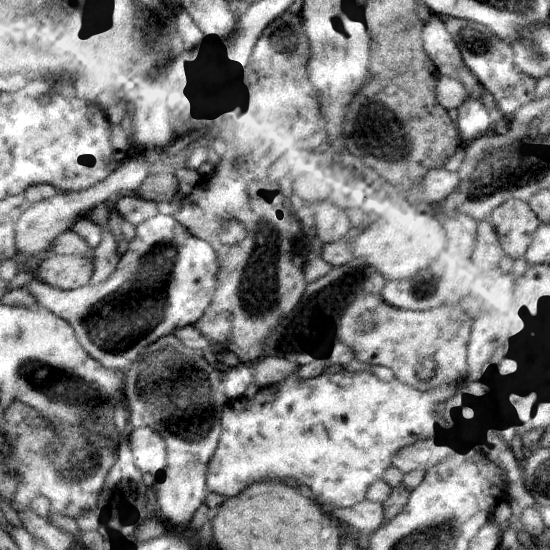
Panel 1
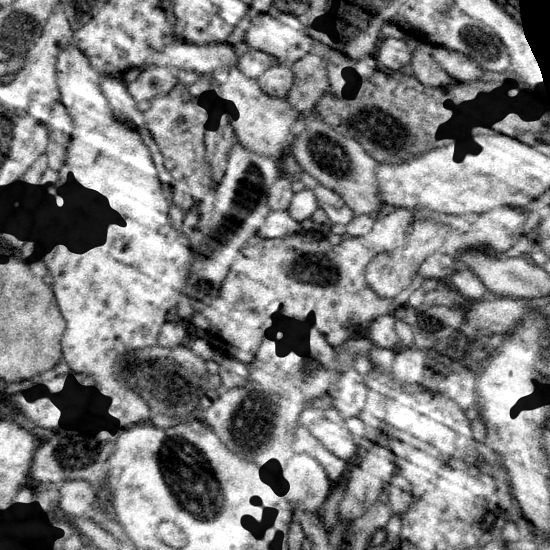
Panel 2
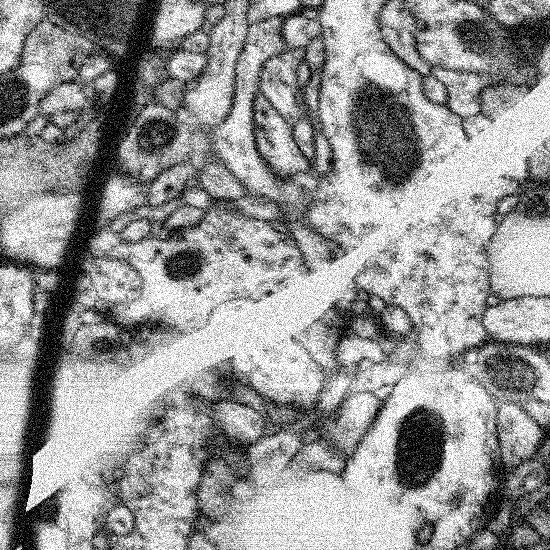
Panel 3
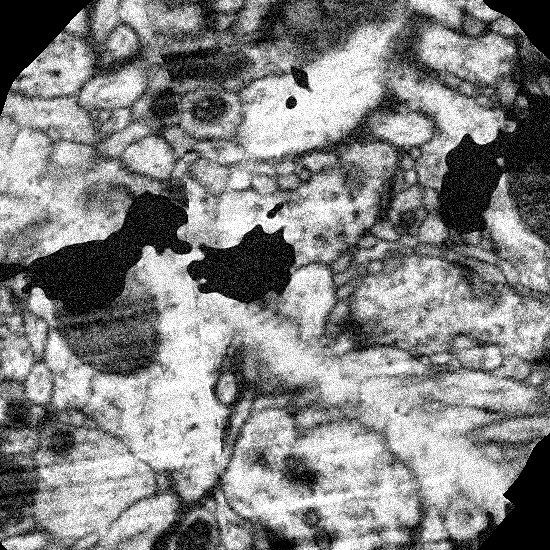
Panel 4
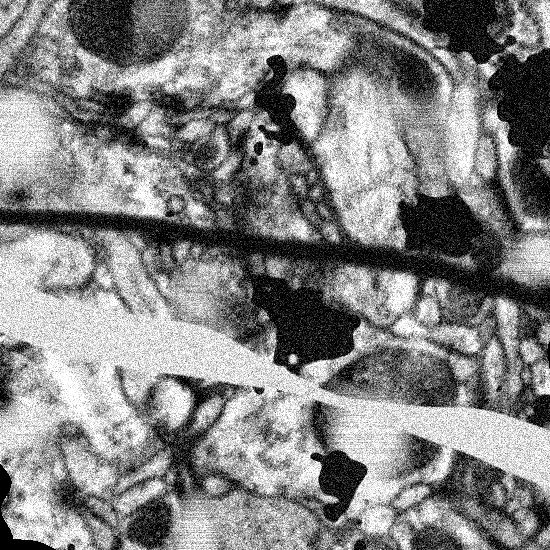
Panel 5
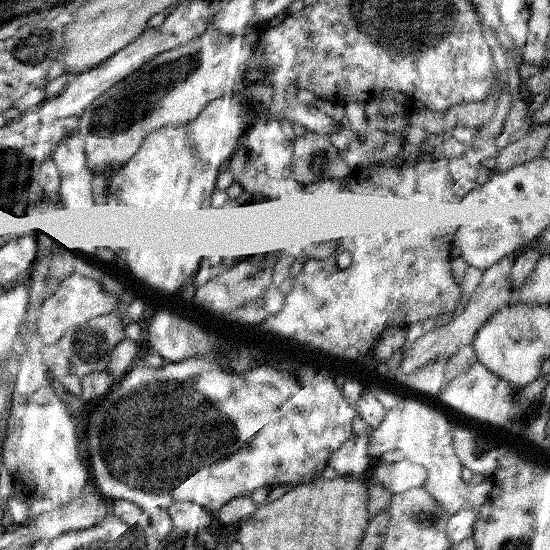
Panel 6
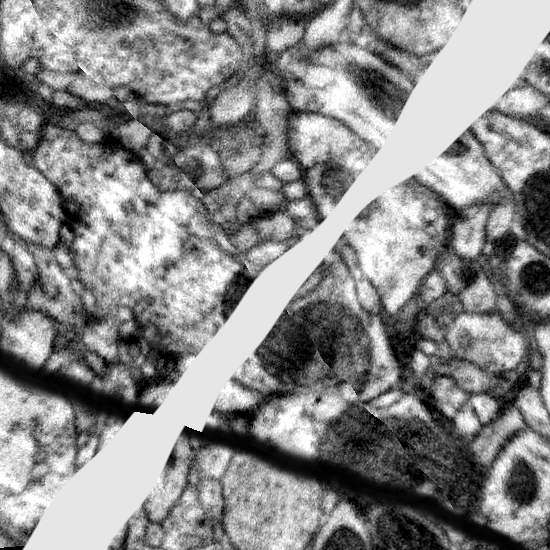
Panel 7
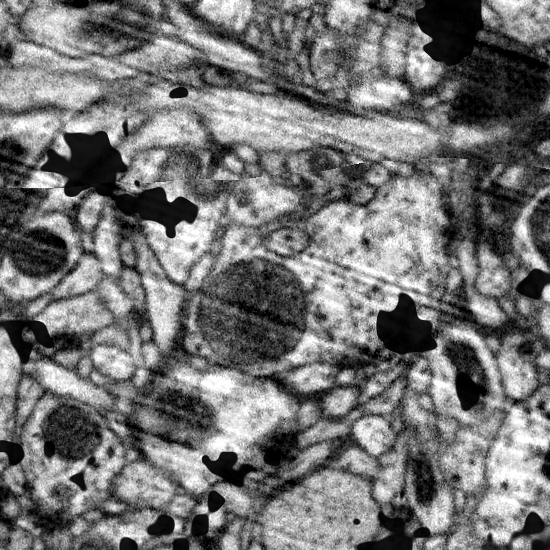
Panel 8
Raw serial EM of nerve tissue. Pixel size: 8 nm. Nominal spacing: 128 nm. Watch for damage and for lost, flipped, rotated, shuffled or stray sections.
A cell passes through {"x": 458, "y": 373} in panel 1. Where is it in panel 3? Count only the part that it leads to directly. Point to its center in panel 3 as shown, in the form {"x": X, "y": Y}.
{"x": 279, "y": 82}

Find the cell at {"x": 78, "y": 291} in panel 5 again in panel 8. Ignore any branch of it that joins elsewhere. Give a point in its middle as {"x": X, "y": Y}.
{"x": 342, "y": 400}

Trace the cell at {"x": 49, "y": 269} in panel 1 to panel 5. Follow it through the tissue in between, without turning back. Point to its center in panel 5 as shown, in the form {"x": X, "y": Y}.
{"x": 27, "y": 268}

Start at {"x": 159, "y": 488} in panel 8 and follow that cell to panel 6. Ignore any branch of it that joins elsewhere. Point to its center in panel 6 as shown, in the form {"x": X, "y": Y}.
{"x": 82, "y": 514}

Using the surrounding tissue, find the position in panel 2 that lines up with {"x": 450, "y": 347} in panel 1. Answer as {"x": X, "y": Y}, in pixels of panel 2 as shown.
{"x": 167, "y": 109}

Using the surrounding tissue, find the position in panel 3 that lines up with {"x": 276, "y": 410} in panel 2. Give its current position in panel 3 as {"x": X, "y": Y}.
{"x": 319, "y": 422}

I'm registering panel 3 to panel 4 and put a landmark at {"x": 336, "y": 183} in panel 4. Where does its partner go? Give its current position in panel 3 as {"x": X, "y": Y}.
{"x": 131, "y": 266}

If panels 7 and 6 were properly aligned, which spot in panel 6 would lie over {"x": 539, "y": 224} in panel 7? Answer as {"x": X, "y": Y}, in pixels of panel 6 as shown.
{"x": 13, "y": 199}

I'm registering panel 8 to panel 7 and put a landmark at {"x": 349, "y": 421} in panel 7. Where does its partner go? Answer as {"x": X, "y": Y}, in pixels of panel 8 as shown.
{"x": 202, "y": 398}

